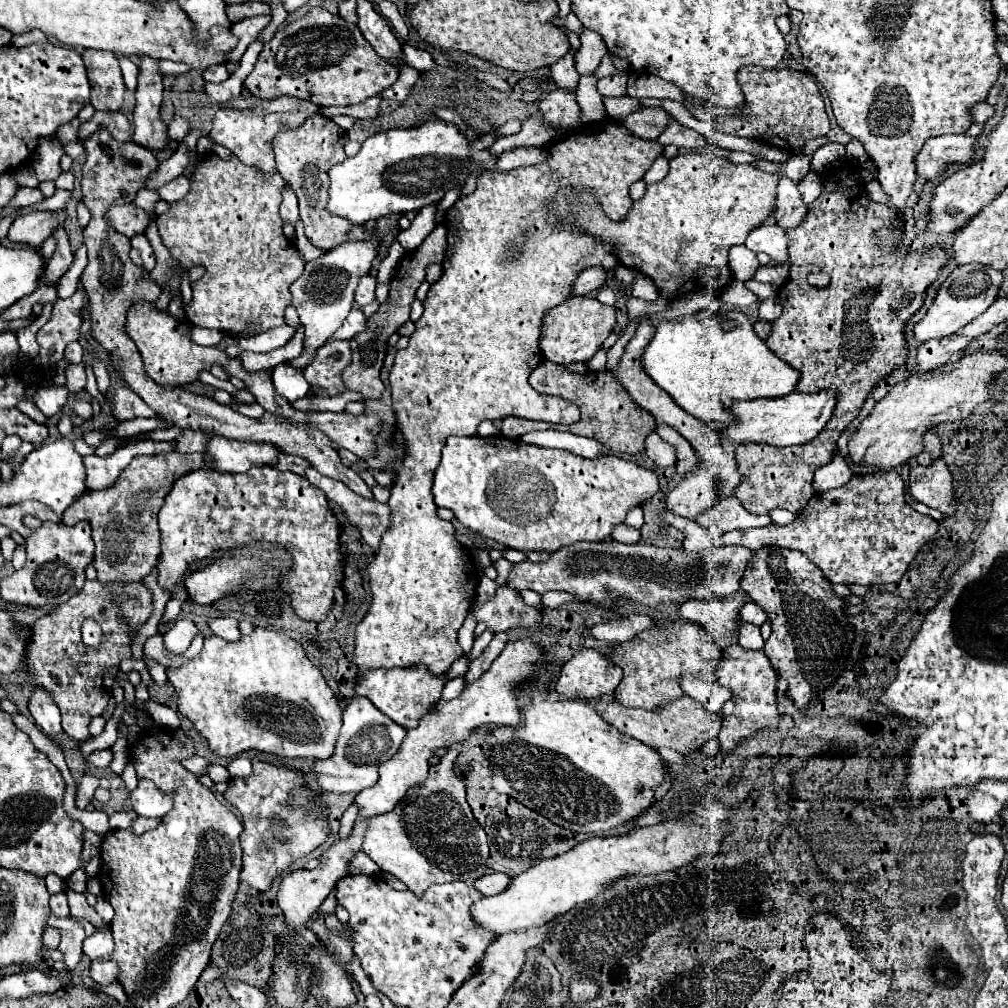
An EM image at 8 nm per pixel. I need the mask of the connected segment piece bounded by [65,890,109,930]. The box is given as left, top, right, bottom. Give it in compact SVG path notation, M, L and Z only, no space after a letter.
M67 890L65 894L67 894L67 898L69 898L71 916L77 916L77 918L81 918L81 920L91 922L97 930L99 930L99 928L109 930L109 924L107 924L107 922L103 922L103 920L99 918L99 914L95 912L95 908L91 908L91 906L87 904L87 900L85 900L85 896L83 896L83 894L73 892L73 890Z

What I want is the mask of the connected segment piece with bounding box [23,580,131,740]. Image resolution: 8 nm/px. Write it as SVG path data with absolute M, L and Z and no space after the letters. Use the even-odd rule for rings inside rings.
M87 580L83 590L75 594L69 602L59 604L51 614L41 616L33 624L31 650L27 654L27 684L23 686L23 696L31 696L35 690L33 682L43 682L43 688L53 696L61 710L62 728L75 740L89 738L89 722L107 708L115 676L119 672L119 662L131 658L131 646L127 638L127 622L117 618L119 606L111 600L113 594L123 592L125 582L91 582ZM87 618L95 618L103 626L103 646L91 650L81 640L81 624Z

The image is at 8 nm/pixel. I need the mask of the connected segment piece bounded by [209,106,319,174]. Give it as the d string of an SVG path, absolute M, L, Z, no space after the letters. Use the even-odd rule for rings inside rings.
M303 106L303 110L297 110L293 114L265 114L265 116L251 114L251 110L217 110L209 136L213 142L229 148L243 164L255 166L263 174L275 174L277 168L275 168L275 154L273 154L273 138L279 132L279 128L281 126L297 128L317 112L319 110L311 110L311 106Z

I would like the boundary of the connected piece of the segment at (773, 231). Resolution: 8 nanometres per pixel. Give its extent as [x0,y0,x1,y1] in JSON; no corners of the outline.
[745,224,789,264]

